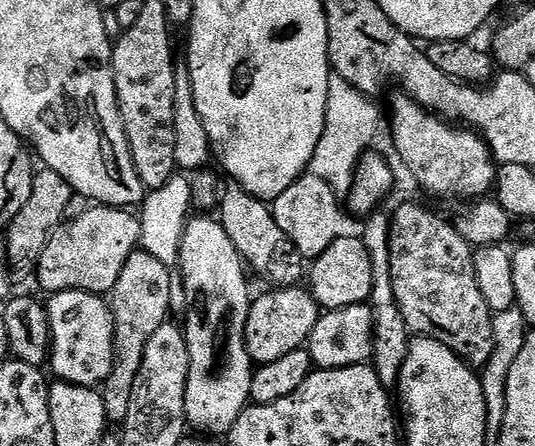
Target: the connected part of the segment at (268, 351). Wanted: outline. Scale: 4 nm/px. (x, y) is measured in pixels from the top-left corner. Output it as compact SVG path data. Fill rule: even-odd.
M292 286L278 290L267 290L264 296L254 297L251 313L247 319L247 352L256 365L277 362L285 354L304 347L311 336L313 326L317 326L321 309L303 286Z

